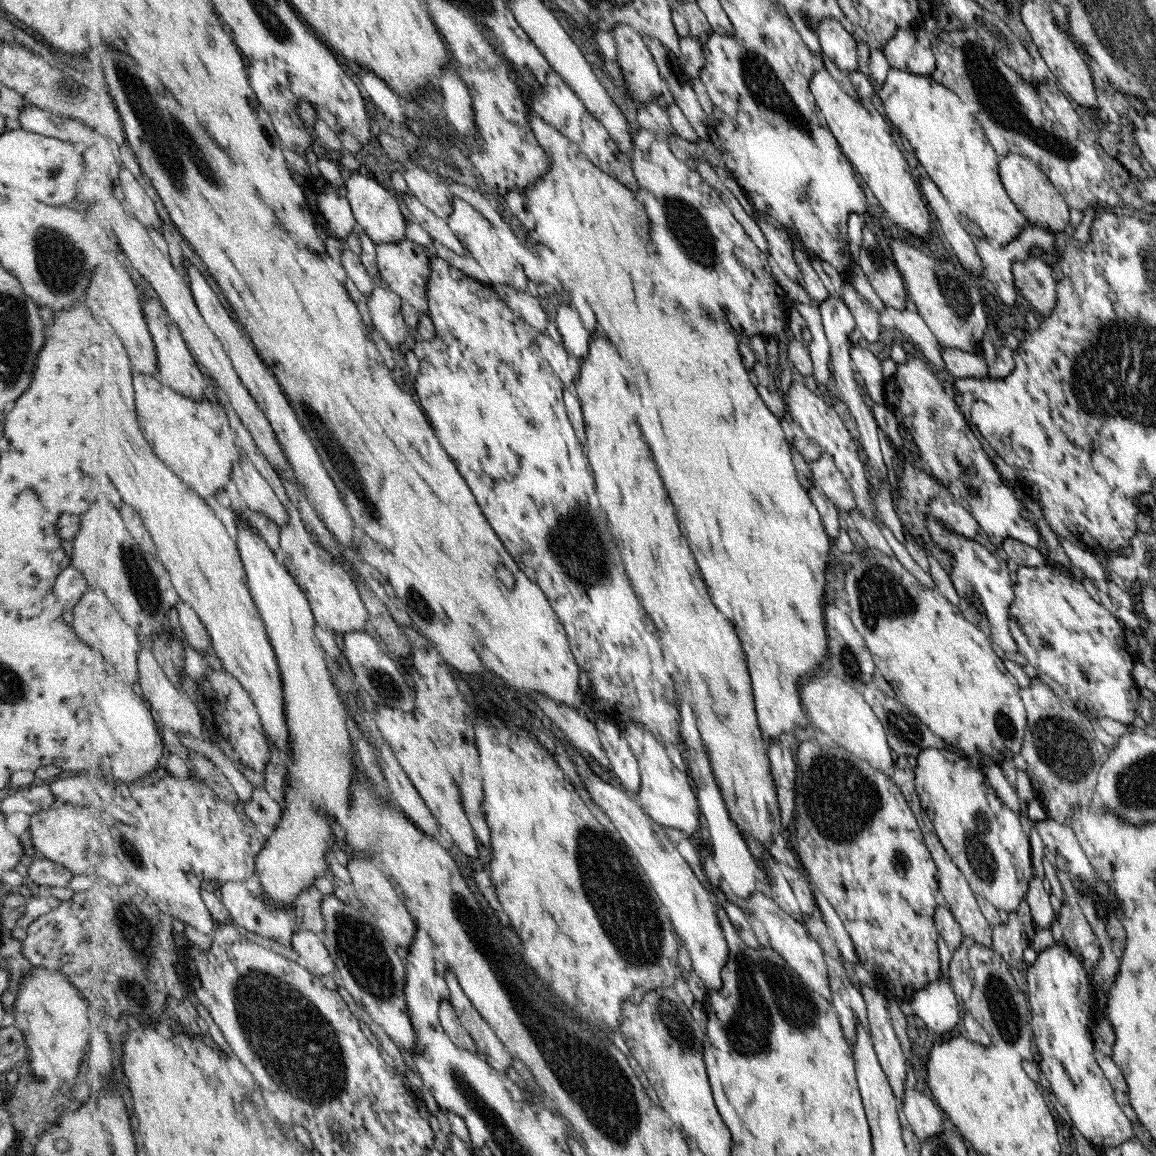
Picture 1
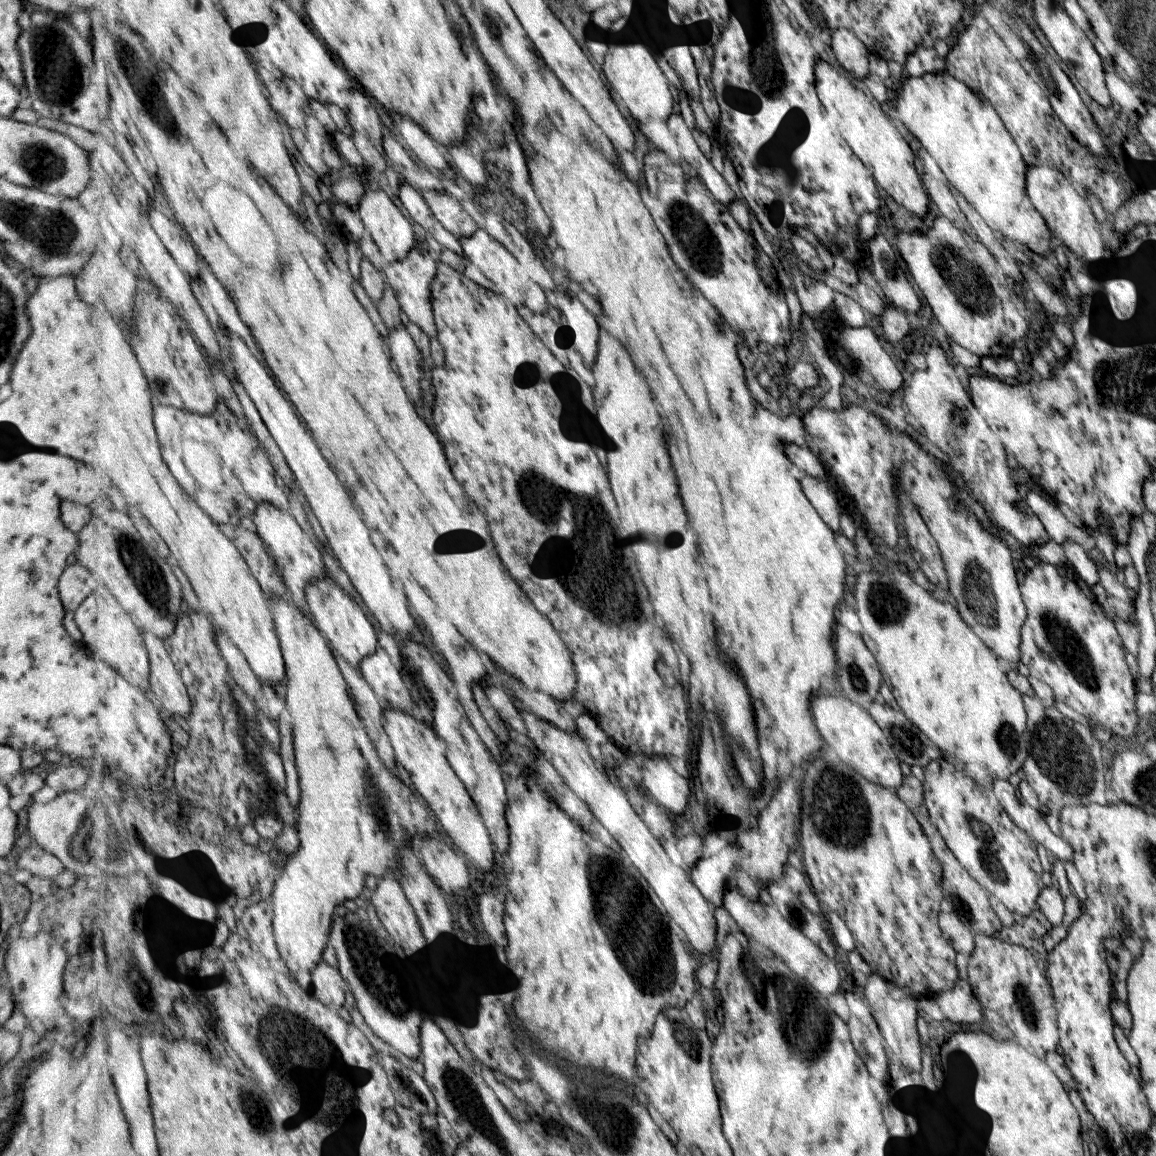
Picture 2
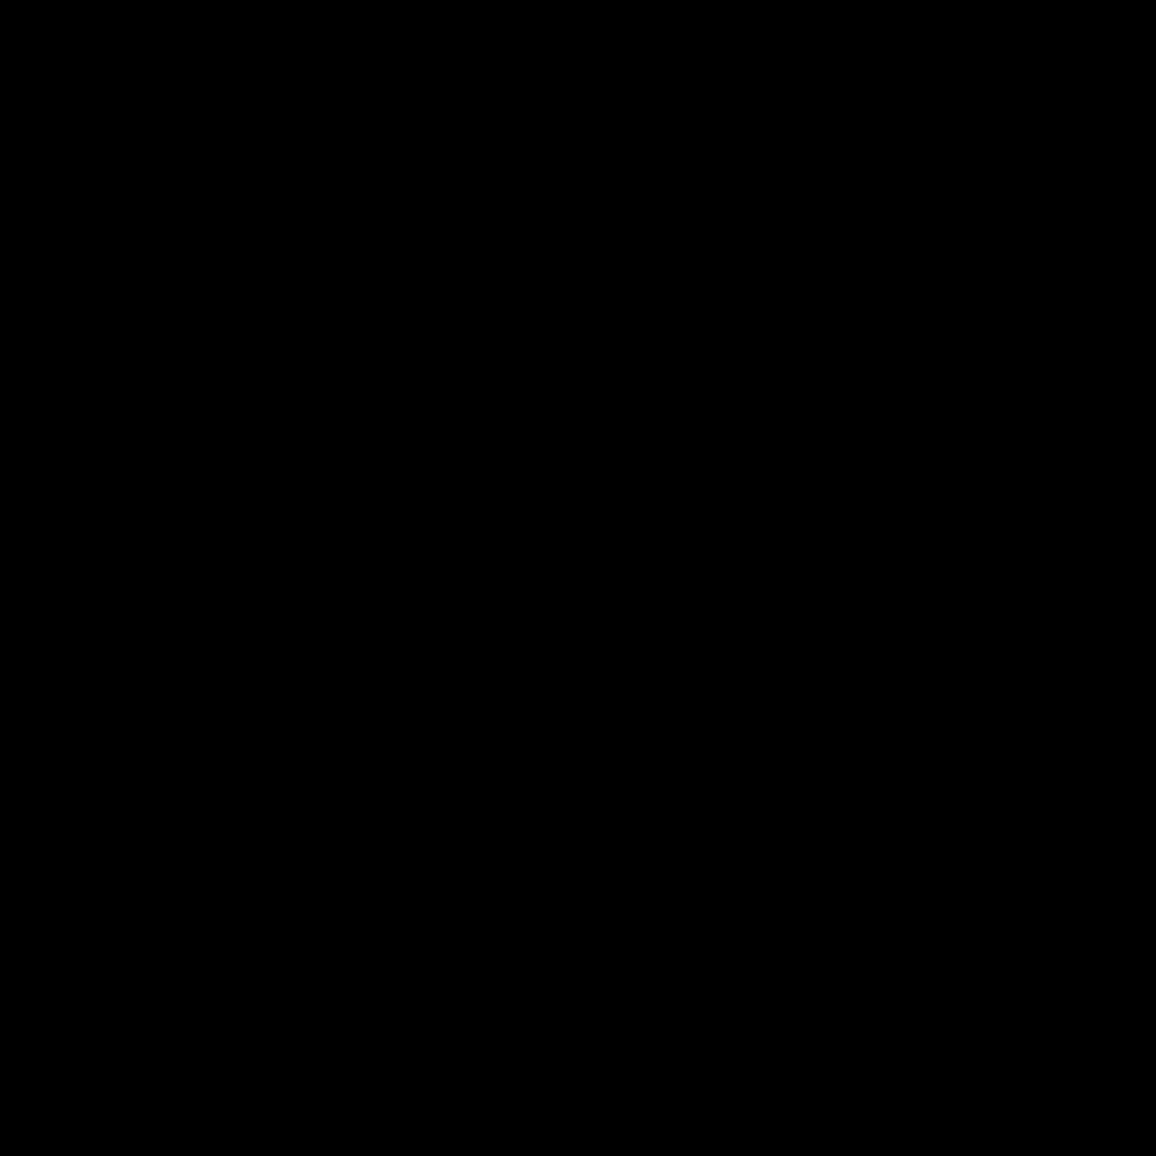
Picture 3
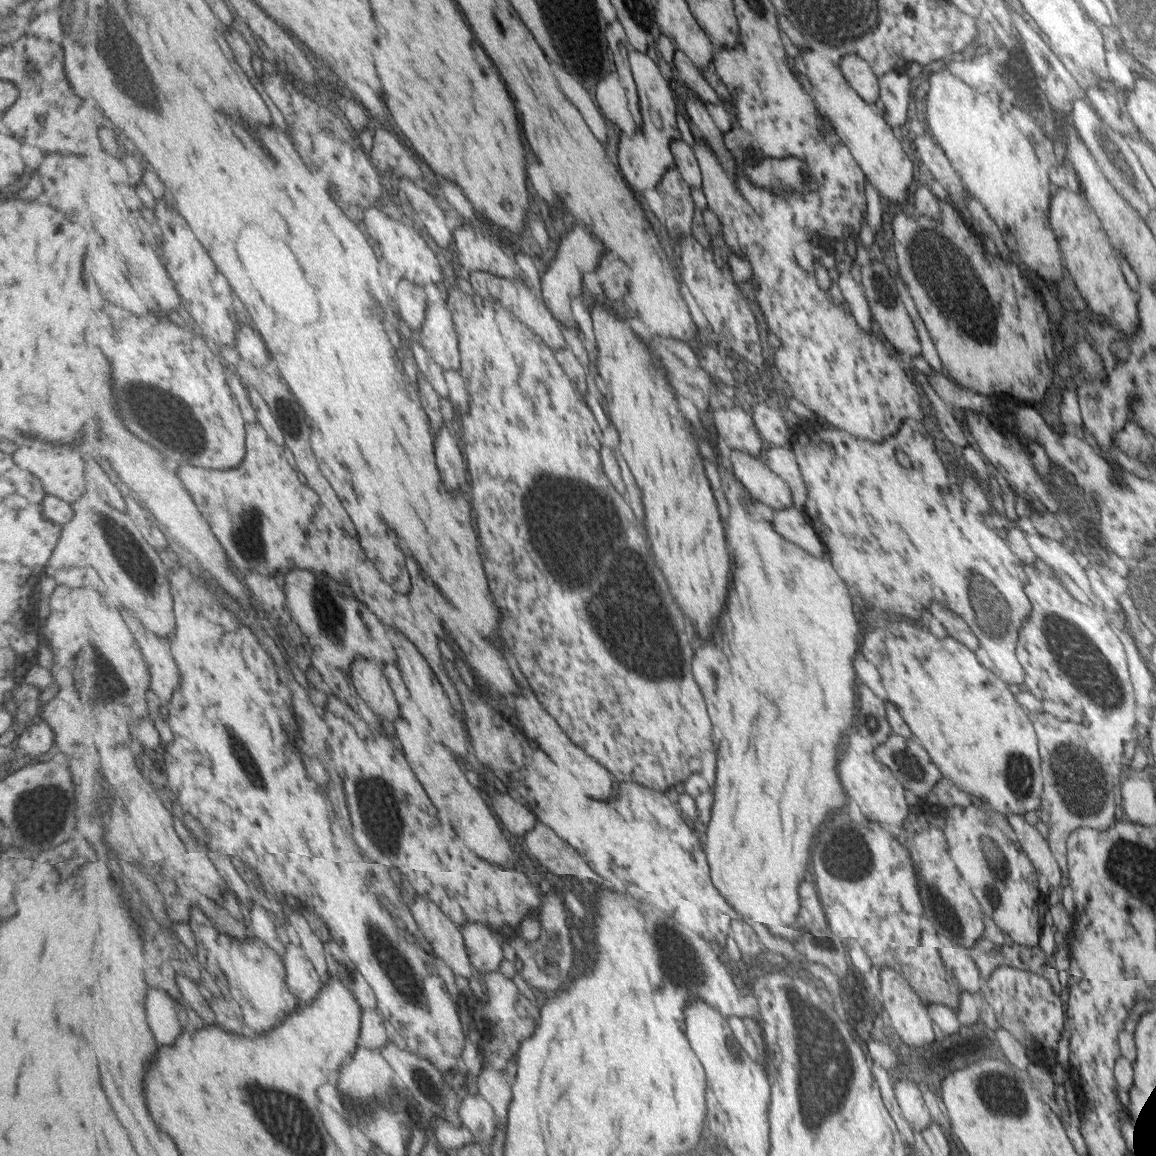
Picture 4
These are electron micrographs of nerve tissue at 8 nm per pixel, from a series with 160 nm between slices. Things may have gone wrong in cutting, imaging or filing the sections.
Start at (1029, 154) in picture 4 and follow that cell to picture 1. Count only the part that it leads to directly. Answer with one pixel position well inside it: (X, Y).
(930, 121)

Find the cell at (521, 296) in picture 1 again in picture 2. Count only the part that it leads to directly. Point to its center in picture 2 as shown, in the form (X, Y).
(549, 331)

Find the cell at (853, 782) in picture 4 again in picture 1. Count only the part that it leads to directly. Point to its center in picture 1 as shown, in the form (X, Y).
(844, 714)

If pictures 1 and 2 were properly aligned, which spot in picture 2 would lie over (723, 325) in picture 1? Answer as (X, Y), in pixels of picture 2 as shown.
(720, 322)

